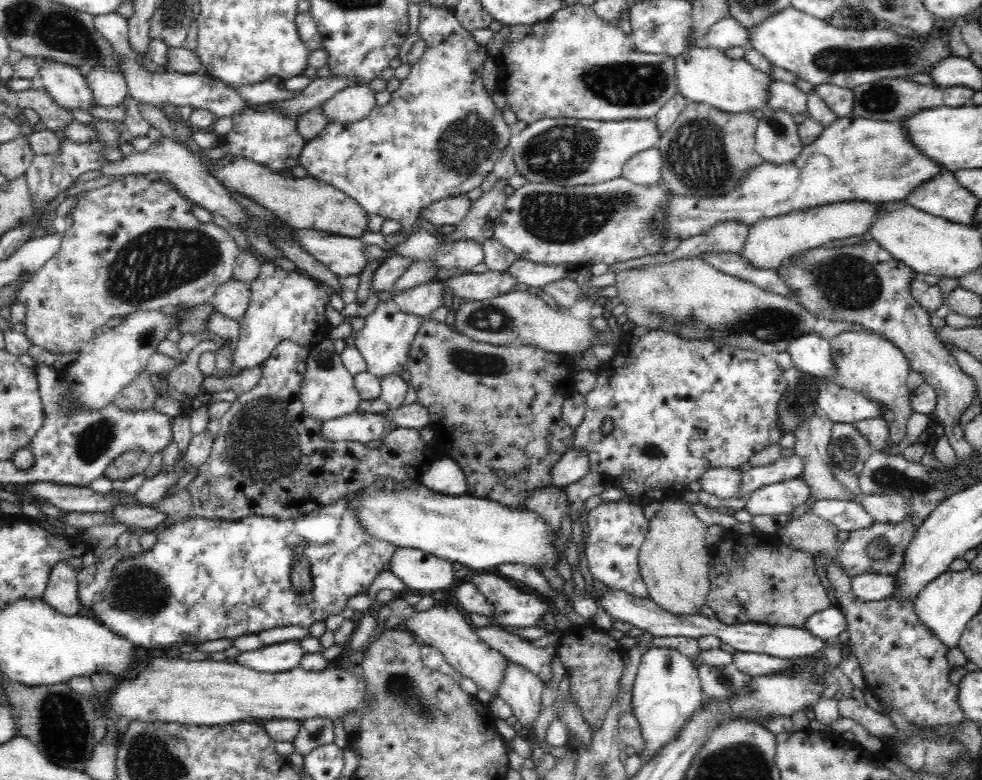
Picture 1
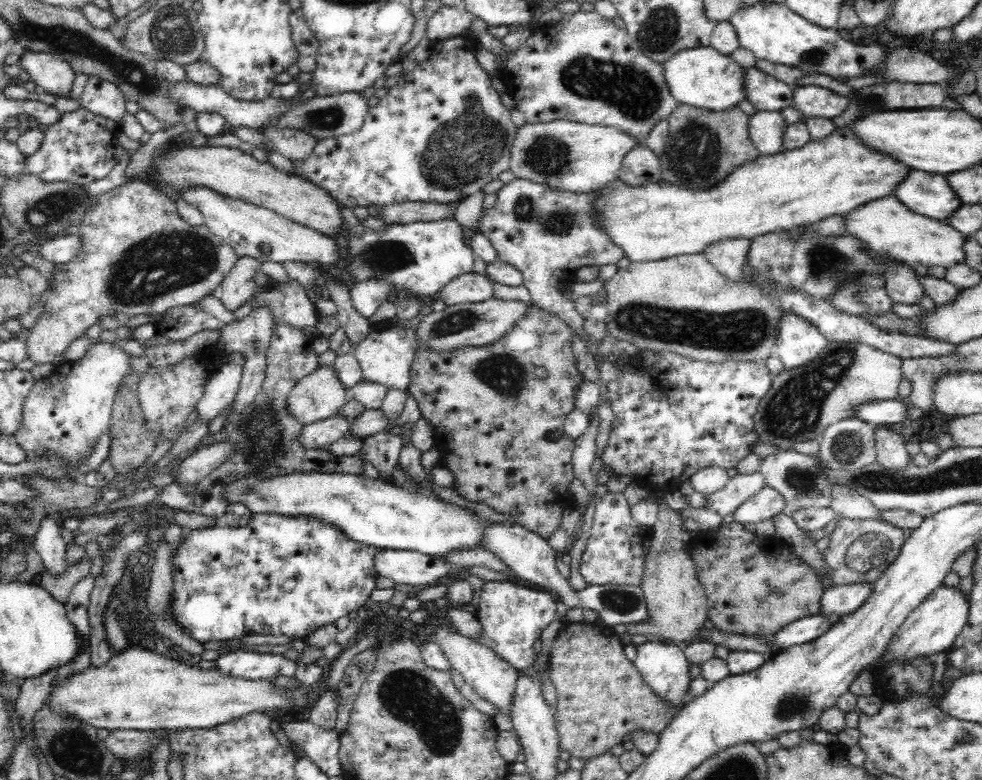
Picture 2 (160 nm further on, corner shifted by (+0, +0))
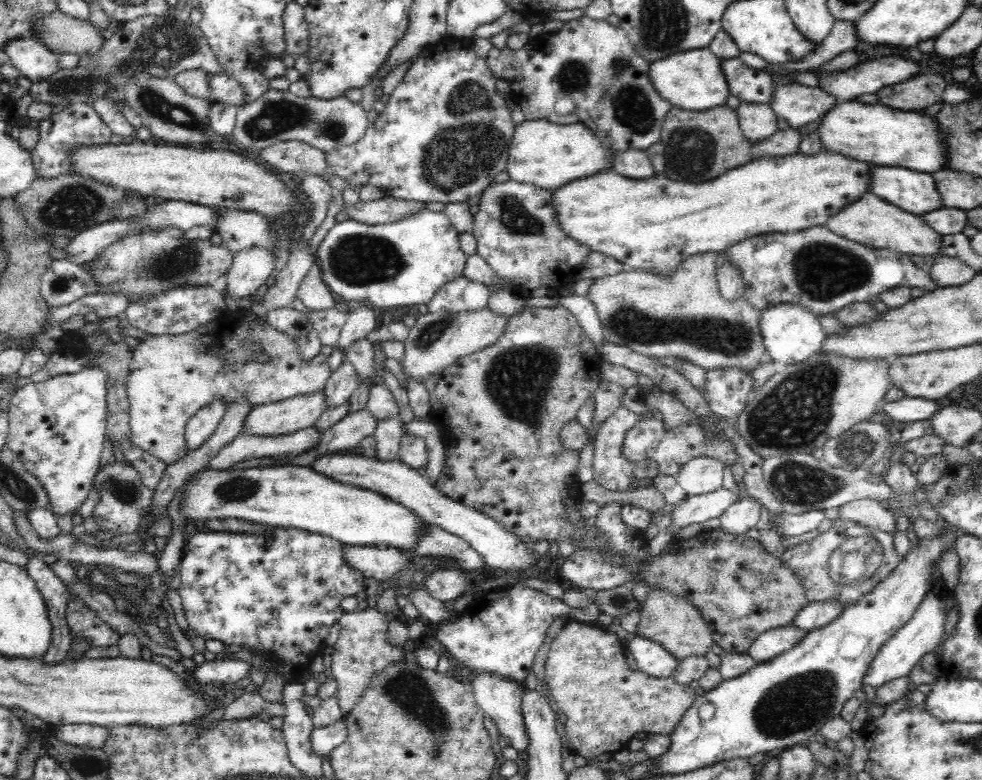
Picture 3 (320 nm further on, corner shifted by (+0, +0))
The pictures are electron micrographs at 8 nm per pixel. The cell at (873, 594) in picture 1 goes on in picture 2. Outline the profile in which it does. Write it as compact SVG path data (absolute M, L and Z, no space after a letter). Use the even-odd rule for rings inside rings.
M870 583L833 586L820 596L818 615L828 617L831 614L837 614L842 617L850 614L864 604L864 600L868 598L868 592L872 592Z

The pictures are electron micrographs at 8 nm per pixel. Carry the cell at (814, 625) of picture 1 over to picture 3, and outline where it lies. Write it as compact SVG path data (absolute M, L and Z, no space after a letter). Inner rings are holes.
M794 625L767 630L756 637L748 653L757 663L766 662L790 650L806 633Z

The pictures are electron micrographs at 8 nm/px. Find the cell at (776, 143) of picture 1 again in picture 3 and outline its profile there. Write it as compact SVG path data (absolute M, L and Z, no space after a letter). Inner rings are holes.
M740 101L734 111L742 134L751 142L768 138L779 130L776 125L779 118L768 103Z

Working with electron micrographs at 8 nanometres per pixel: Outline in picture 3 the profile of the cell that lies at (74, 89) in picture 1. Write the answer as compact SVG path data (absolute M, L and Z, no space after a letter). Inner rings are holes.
M28 34L20 38L12 38L3 46L3 51L9 56L9 62L18 70L18 74L30 78L31 82L44 80L58 69L59 54L55 54L48 50L48 47L37 40L34 36Z

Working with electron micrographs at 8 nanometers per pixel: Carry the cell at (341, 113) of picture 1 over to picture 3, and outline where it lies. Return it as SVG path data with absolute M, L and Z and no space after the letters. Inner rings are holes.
M268 88L254 102L246 103L237 110L232 134L240 146L254 155L273 144L298 140L314 146L327 157L330 151L356 144L365 137L369 125L366 113L358 103L352 103L346 97L302 98L288 89Z

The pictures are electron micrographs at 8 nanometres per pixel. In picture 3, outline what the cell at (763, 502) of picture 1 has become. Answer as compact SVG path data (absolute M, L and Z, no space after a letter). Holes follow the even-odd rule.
M753 500L735 501L718 516L718 529L732 535L745 535L748 530L756 527L762 513L760 502Z

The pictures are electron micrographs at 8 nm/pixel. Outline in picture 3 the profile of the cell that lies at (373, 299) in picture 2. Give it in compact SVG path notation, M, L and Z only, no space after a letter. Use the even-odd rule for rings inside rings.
M352 305L346 310L347 321L340 330L337 340L337 348L344 354L343 360L348 358L348 350L360 339L374 330L376 326L376 314L374 309L366 305Z

